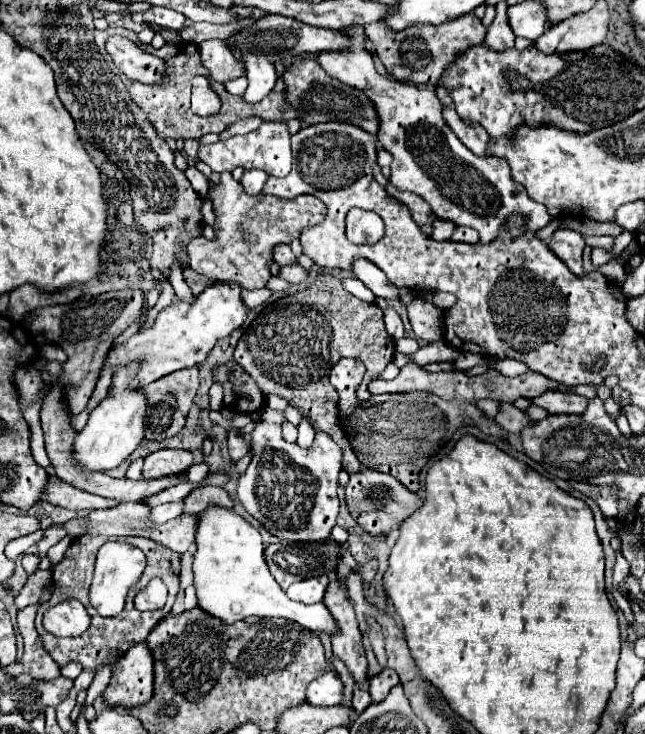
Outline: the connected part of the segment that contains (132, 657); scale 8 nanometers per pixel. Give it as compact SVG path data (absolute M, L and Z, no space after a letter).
M138 643L114 665L110 685L102 699L112 709L134 709L150 701L154 683L152 655L146 643Z

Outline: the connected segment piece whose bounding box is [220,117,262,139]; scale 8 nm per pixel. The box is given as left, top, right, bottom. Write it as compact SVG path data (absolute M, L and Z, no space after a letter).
M260 117L240 119L240 121L236 121L234 125L230 125L230 127L220 135L220 139L228 139L228 137L232 137L232 135L244 135L244 133L250 133L250 131L258 129L258 125L262 125L262 119L260 119Z

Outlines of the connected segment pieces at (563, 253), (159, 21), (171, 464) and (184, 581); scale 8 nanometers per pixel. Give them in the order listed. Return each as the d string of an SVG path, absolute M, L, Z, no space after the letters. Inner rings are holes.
M558 229L548 247L568 265L568 269L576 275L582 275L582 251L584 251L584 237L578 231L570 231L570 229Z
M152 7L146 13L134 13L132 15L134 23L156 23L160 27L172 27L182 31L186 27L186 17L178 11L164 9L164 7Z
M162 449L144 457L142 474L144 477L164 477L188 471L192 465L192 453L180 449Z
M190 553L181 555L180 585L182 585L182 587L193 583L192 563L193 556L190 555Z

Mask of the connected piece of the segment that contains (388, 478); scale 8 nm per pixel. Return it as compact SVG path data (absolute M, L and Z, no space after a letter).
M360 471L352 475L346 485L346 503L350 515L364 531L372 535L388 535L392 527L398 527L408 515L412 515L422 505L422 499L408 491L392 475L384 475L378 471Z

